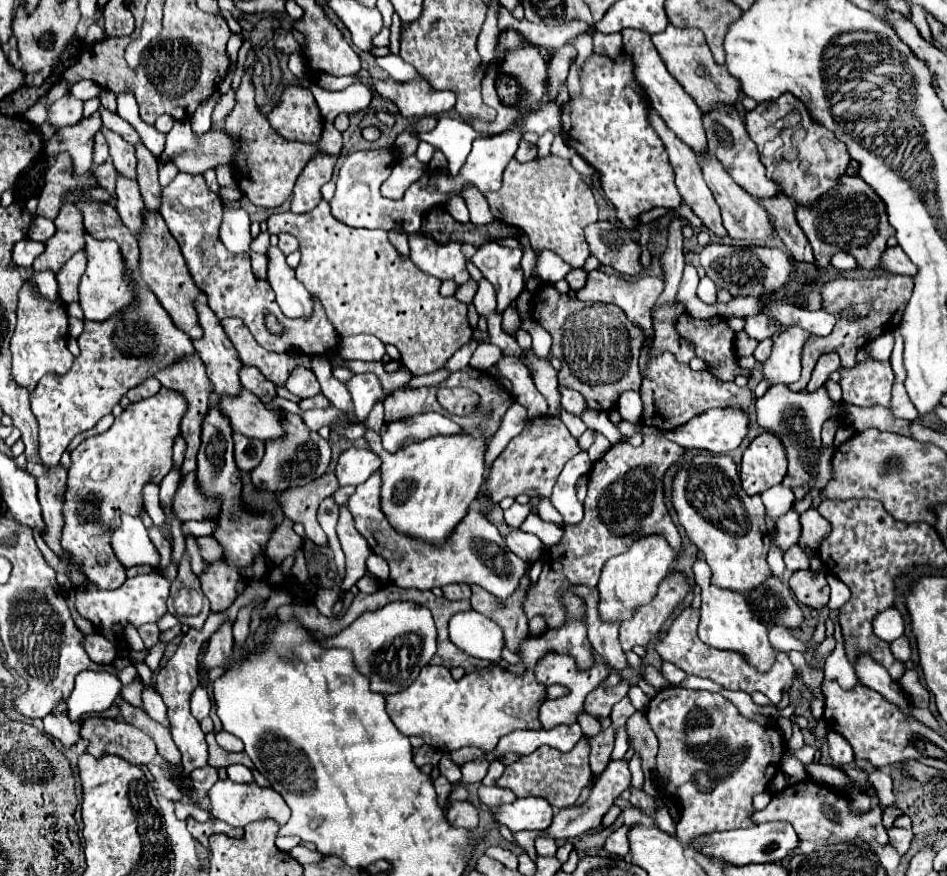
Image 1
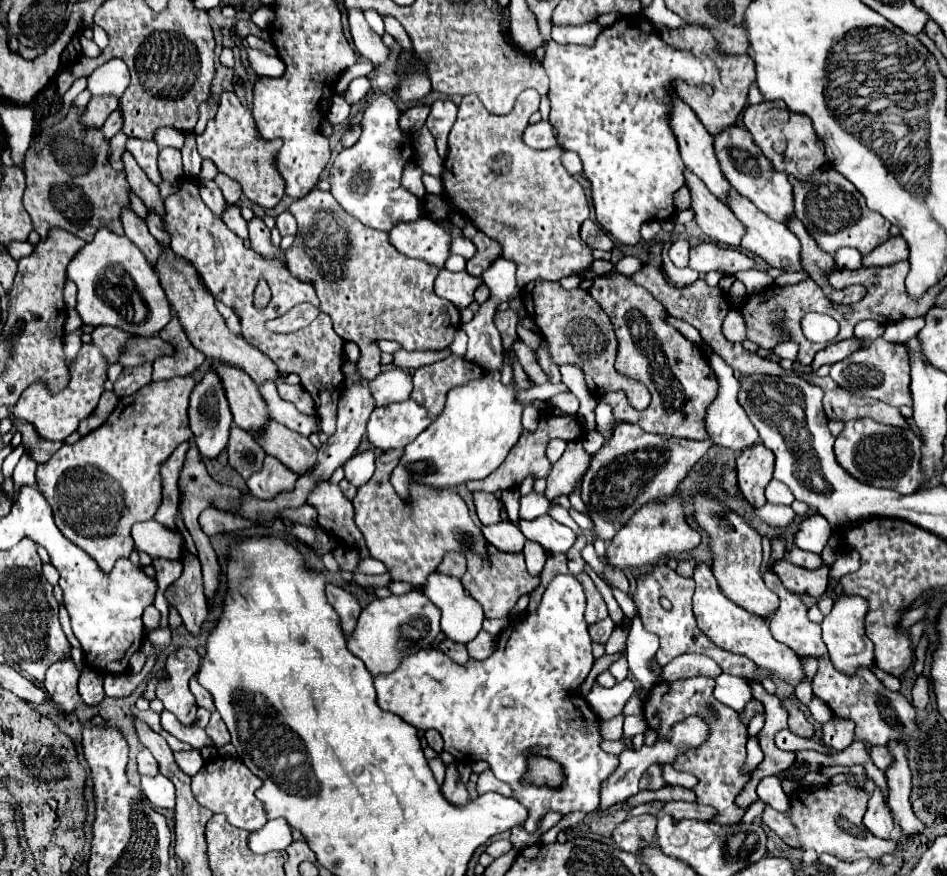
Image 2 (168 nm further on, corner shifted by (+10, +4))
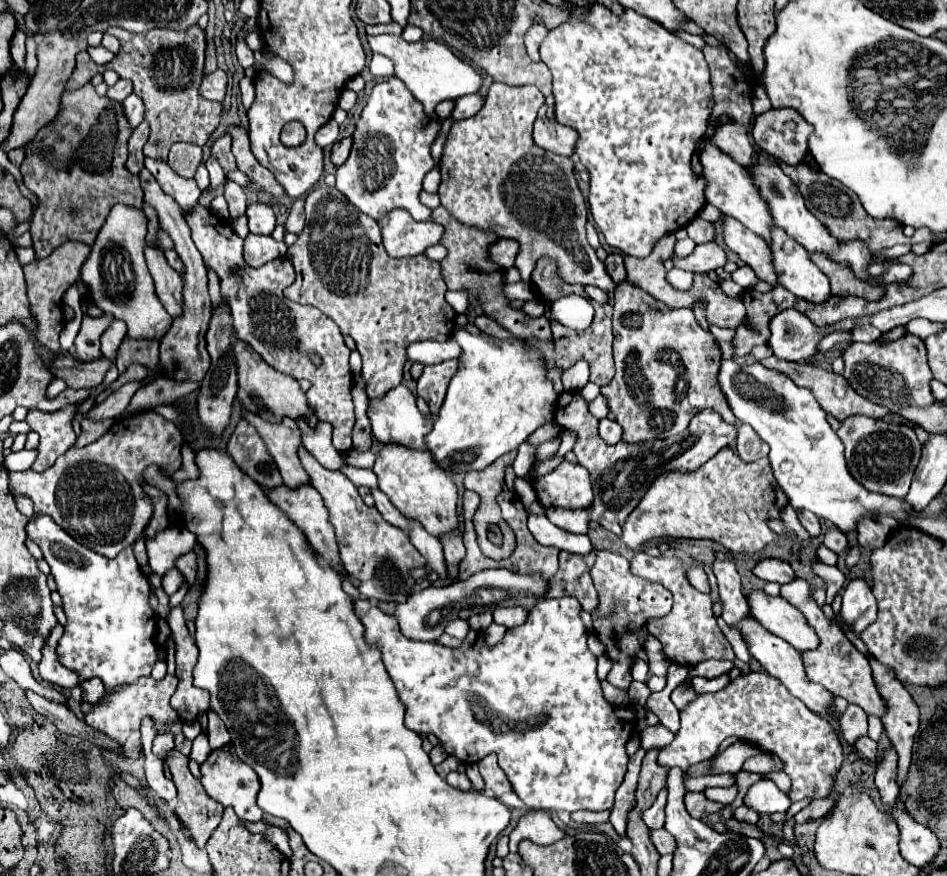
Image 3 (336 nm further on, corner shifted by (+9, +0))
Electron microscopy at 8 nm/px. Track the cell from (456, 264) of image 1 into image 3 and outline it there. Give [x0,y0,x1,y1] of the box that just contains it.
[383,208,443,258]

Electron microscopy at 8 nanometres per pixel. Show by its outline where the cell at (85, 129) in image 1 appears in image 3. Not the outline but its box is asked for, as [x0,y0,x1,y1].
[107,78,133,102]

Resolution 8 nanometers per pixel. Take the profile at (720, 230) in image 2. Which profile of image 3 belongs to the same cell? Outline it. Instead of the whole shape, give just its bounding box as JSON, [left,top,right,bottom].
[723,216,779,288]

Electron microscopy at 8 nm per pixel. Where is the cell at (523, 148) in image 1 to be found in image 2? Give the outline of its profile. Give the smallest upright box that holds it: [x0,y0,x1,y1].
[522,122,558,150]

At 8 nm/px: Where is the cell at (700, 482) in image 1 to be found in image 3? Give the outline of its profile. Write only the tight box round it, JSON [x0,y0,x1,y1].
[749,592,819,650]

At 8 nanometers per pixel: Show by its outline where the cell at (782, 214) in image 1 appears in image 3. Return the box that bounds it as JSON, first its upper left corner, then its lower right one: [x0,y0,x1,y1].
[811,254,885,300]

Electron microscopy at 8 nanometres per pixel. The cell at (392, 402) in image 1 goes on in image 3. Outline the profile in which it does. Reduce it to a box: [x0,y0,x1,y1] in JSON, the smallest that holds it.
[417,360,457,416]

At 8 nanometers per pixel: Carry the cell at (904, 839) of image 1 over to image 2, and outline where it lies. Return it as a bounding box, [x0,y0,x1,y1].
[864,788,894,838]

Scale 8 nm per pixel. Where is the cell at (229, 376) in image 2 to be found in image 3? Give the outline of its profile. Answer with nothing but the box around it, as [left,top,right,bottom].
[243,410,309,490]

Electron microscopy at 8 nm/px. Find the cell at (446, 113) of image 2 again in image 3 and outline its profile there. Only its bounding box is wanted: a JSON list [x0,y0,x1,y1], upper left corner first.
[453,94,485,120]

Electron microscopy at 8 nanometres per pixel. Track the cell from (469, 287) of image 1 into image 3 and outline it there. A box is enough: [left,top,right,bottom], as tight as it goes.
[491,238,519,268]

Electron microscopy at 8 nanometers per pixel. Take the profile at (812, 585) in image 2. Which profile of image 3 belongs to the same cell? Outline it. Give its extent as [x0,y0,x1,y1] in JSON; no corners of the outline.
[753,558,795,584]

